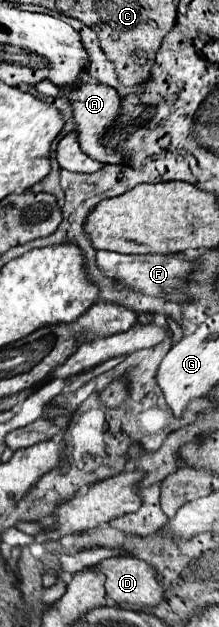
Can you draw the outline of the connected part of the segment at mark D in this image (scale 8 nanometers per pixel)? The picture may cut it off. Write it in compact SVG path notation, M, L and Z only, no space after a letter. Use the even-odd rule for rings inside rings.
M113 556L89 566L89 570L105 574L107 598L115 604L157 606L163 600L163 588L157 582L157 572L145 560L135 556Z

